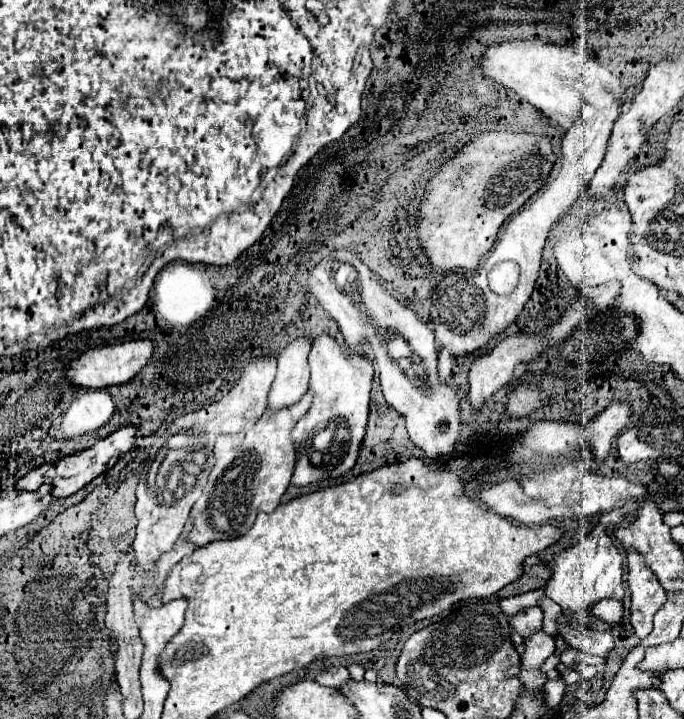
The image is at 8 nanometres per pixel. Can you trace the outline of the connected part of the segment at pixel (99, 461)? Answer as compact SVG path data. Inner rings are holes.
M126 426L126 428L120 428L118 432L110 434L108 438L104 440L98 440L92 448L88 450L82 450L78 454L70 454L70 456L64 456L52 464L42 464L38 466L36 470L32 470L30 474L26 474L22 480L18 480L16 488L18 490L36 490L40 488L40 484L50 484L54 486L54 494L60 496L60 498L66 498L78 490L82 490L86 484L90 484L94 478L98 478L100 474L108 472L120 458L120 454L126 454L134 444L136 444L136 432L138 432L138 426Z

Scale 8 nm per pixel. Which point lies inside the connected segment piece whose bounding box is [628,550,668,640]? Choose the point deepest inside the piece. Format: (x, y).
(647, 596)

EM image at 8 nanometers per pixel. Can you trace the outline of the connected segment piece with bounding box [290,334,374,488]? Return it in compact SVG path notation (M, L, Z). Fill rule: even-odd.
M322 334L312 344L308 364L312 370L310 392L312 392L314 400L312 400L310 410L298 420L296 428L292 430L292 438L296 444L296 468L294 468L294 476L292 476L290 484L296 488L306 488L306 486L322 482L322 480L336 480L336 478L342 478L348 470L352 470L360 444L362 444L362 438L366 434L366 426L368 426L368 400L370 400L370 388L372 388L372 378L374 378L374 370L366 358L344 352L336 344L336 340L326 334ZM336 418L344 418L346 426L350 430L350 440L346 442L346 456L336 460L332 464L332 468L314 466L310 460L312 438L318 430L330 426Z

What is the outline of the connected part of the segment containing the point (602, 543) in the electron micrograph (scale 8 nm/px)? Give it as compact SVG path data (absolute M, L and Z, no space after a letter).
M628 500L624 506L618 510L606 512L600 516L598 524L588 532L586 538L582 538L578 544L562 550L560 554L554 556L554 572L552 578L546 584L546 594L562 606L566 614L580 614L580 616L590 616L590 608L596 600L600 598L624 598L624 588L622 588L622 556L618 548L614 546L610 538L610 524L622 522L628 514L636 512L640 508L638 500Z

